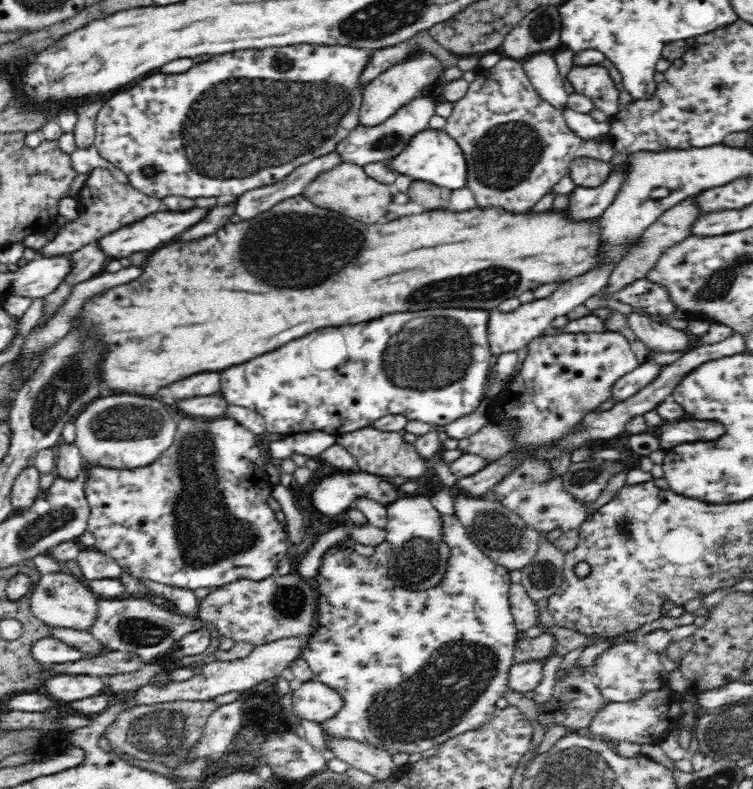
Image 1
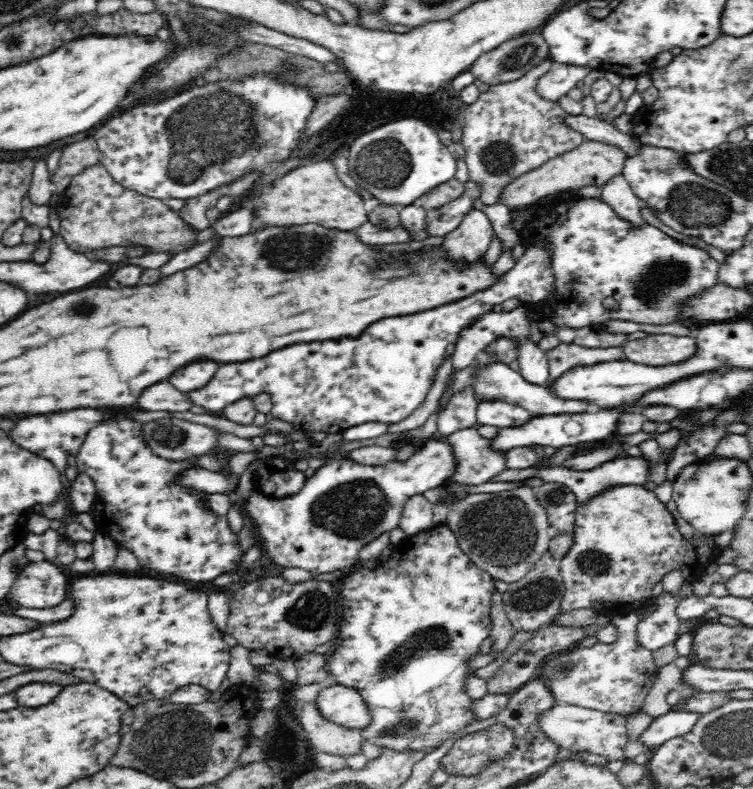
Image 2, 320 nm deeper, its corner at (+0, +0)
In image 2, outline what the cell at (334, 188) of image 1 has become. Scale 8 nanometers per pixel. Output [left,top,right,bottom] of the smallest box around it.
[252,162,368,230]

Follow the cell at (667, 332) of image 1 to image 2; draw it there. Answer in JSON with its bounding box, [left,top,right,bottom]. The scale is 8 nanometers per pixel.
[601,173,646,226]

